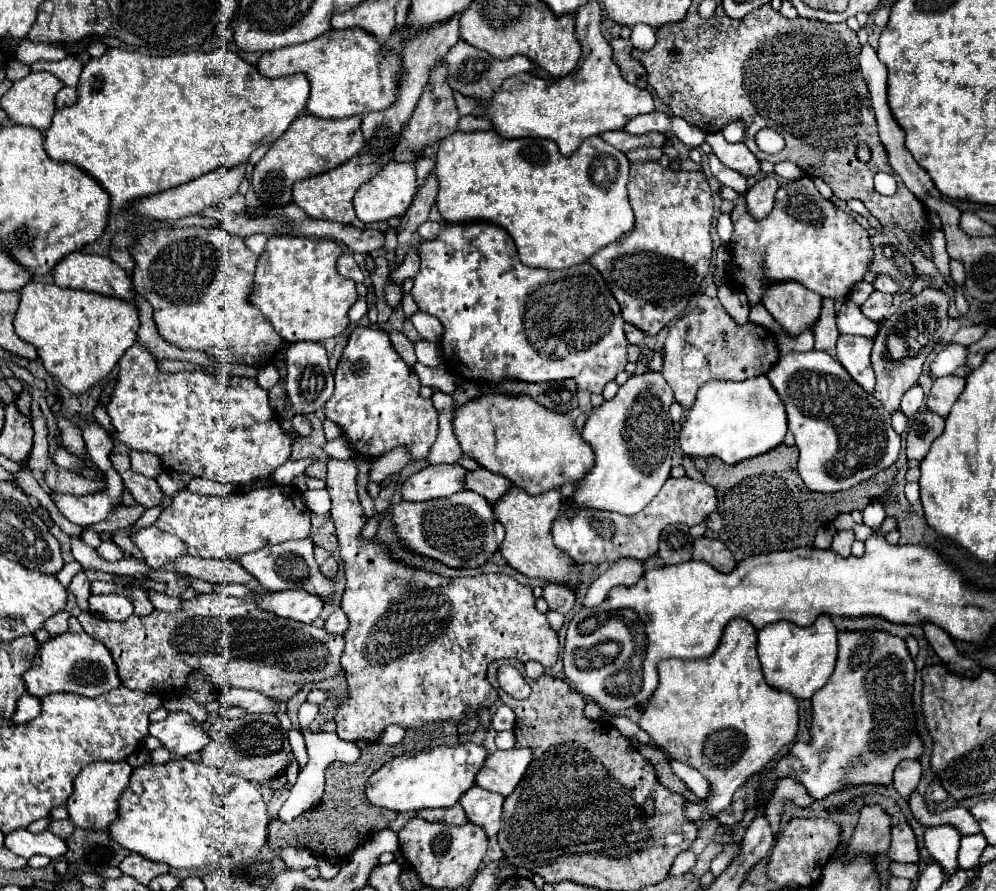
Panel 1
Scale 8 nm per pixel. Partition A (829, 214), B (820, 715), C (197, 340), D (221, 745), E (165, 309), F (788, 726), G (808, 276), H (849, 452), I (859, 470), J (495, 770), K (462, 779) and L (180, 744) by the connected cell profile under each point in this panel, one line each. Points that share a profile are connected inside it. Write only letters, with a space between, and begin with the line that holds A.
A G
B
C E
D
F
H I
J
K
L

